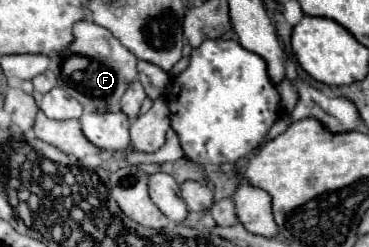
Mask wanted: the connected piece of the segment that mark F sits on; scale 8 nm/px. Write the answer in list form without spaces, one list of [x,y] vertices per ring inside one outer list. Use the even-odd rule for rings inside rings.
[[[87,19],[77,21],[77,25],[73,25],[73,33],[75,33],[75,41],[63,51],[63,59],[79,55],[89,61],[89,67],[85,71],[59,73],[59,87],[69,97],[77,99],[85,109],[99,111],[99,113],[119,109],[119,101],[123,93],[127,91],[129,83],[137,79],[137,57],[129,53],[129,49],[125,49],[121,41],[113,37],[113,33],[109,33],[105,27],[93,21]]]

